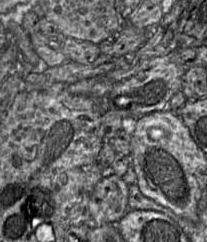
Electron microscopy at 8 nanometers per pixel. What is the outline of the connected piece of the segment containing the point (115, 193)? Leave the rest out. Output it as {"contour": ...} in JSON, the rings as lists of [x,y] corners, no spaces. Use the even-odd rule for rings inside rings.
{"contour":[[[118,176],[102,178],[91,193],[93,226],[117,224],[129,210],[129,186]]]}

